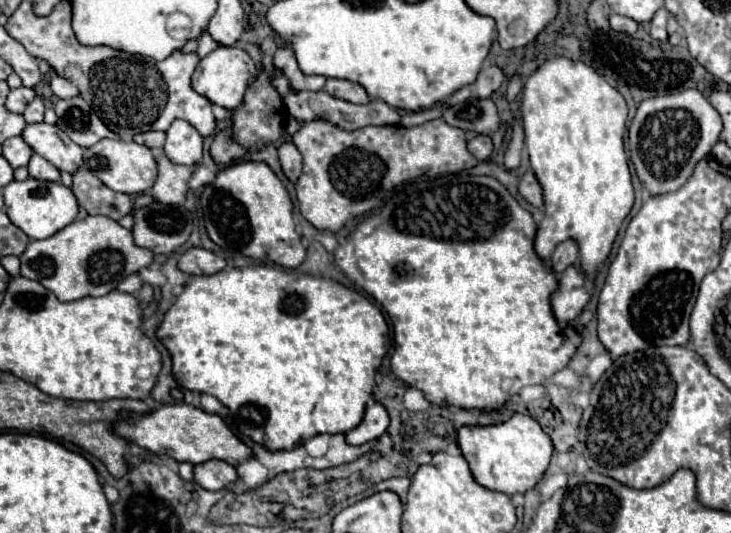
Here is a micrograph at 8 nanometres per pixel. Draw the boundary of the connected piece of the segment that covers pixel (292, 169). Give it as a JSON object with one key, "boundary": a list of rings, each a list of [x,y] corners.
{"boundary":[[[285,142],[279,146],[279,160],[281,160],[281,168],[283,168],[285,176],[291,182],[297,182],[301,176],[301,154],[299,154],[299,150],[293,144]]]}

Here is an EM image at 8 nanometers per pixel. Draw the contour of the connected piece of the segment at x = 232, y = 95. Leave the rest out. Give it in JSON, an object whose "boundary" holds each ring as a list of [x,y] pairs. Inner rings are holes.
{"boundary":[[[217,46],[213,52],[209,52],[205,58],[201,58],[199,66],[195,68],[191,76],[191,86],[195,92],[205,96],[209,102],[223,106],[227,110],[237,108],[243,102],[243,94],[247,86],[257,78],[257,66],[249,58],[249,54],[237,46]]]}

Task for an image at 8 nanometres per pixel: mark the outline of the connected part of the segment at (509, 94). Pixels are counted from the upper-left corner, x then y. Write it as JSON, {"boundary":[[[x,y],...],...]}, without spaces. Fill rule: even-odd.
{"boundary":[[[517,75],[513,76],[509,81],[511,82],[508,83],[505,96],[508,102],[512,102],[521,93],[521,90],[523,88],[523,83],[517,83],[521,82],[521,78]]]}

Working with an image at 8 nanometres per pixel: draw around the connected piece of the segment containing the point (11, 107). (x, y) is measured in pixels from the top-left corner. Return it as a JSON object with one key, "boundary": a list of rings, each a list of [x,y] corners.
{"boundary":[[[17,88],[17,90],[11,90],[9,96],[7,96],[7,102],[5,102],[5,108],[9,112],[15,112],[15,114],[23,114],[23,110],[27,108],[27,104],[35,98],[35,92],[33,88]]]}

